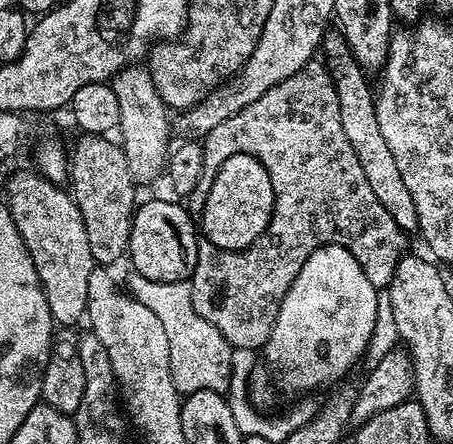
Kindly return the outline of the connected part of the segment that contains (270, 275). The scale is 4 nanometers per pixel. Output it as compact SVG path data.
M319 62L307 63L294 73L294 77L286 77L286 81L274 85L274 89L266 89L258 101L234 113L234 117L222 121L222 125L214 125L202 139L202 177L198 177L198 185L194 185L186 197L189 215L201 215L216 171L234 154L249 154L265 166L276 198L268 227L248 248L223 251L204 241L198 249L198 261L190 280L194 309L198 309L198 313L206 317L206 321L210 321L234 349L241 347L244 351L256 352L263 349L274 329L286 289L290 289L294 277L298 277L298 269L302 269L306 257L310 257L314 249L328 243L347 245L362 265L362 273L370 277L370 285L378 289L386 289L392 283L394 269L398 269L398 261L406 254L407 247L404 246L409 236L396 224L394 217L386 213L382 201L374 197L374 189L370 189L370 181L366 181L366 173L362 173L362 165L358 165L358 157L350 141L346 141L332 74L323 62Z

